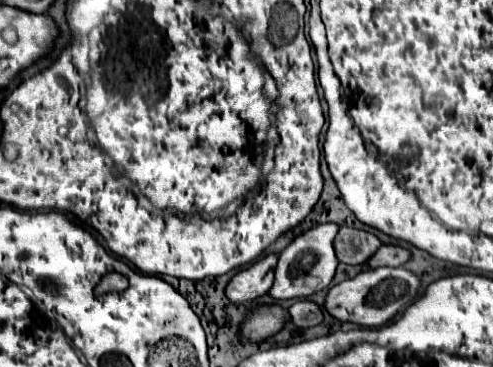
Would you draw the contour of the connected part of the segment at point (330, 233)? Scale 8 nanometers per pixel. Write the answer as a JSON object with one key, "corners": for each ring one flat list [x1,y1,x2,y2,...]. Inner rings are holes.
{"corners":[[325,223,325,225,315,225,313,229,295,237,291,241,291,245,279,255,279,261,277,261,277,267,275,267,275,283,269,289,269,295,277,301,295,299,295,297,305,299,305,297,311,297,315,291,329,287,329,283,335,275,335,267,337,267,337,257,335,257,335,251,333,251,333,239,335,239,337,231,339,231,339,225],[305,277,315,277,317,287,315,289,305,287]]}

